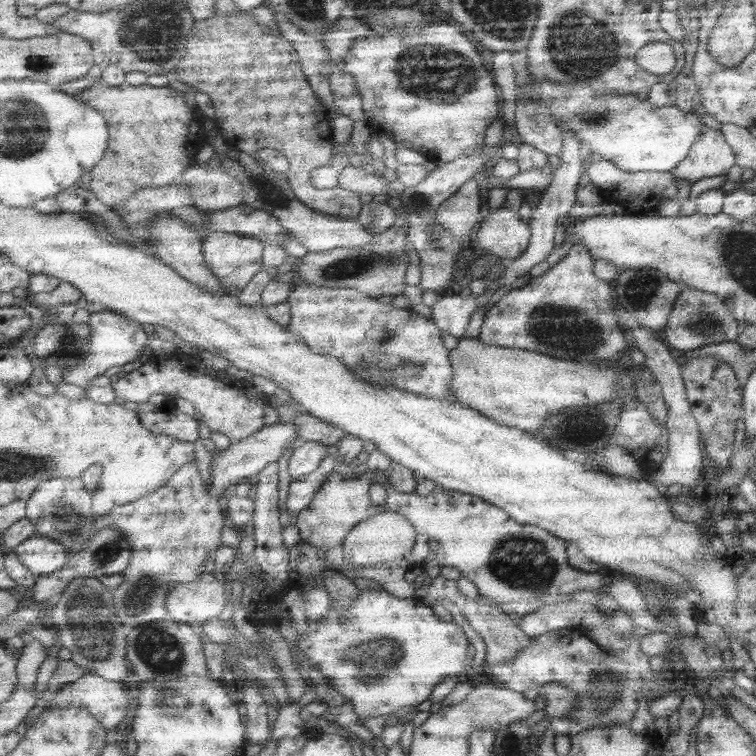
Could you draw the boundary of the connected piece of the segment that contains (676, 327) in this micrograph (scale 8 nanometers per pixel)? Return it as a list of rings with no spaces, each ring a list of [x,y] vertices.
[[[682,286],[674,307],[667,318],[667,325],[659,334],[660,338],[675,351],[676,354],[686,351],[694,352],[697,348],[732,342],[738,336],[737,320],[718,296]]]

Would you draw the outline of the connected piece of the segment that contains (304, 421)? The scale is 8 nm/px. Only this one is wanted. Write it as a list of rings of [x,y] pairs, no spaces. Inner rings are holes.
[[[282,405],[278,409],[281,412],[280,423],[294,423],[298,427],[299,441],[320,442],[328,447],[338,446],[344,436],[349,434],[343,428],[334,426],[317,416],[299,412],[291,405]]]

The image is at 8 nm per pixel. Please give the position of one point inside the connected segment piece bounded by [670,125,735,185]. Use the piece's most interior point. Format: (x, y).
(710, 156)

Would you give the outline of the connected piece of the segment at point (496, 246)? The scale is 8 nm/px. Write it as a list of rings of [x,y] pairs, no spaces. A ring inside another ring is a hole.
[[[506,206],[481,220],[476,242],[485,253],[500,259],[518,258],[530,243],[531,229],[517,212]]]

